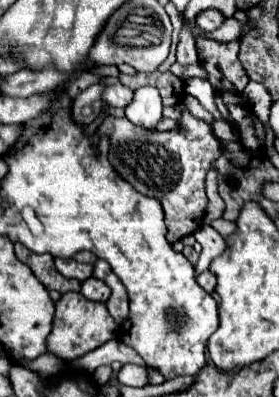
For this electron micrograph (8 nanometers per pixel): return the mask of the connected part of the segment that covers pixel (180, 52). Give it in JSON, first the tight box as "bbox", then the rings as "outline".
{"bbox":[177,26,197,66],"outline":[[[189,26],[183,28],[181,38],[179,38],[179,46],[177,46],[177,62],[181,66],[191,66],[197,62],[197,48],[195,48],[195,38],[189,30]]]}

